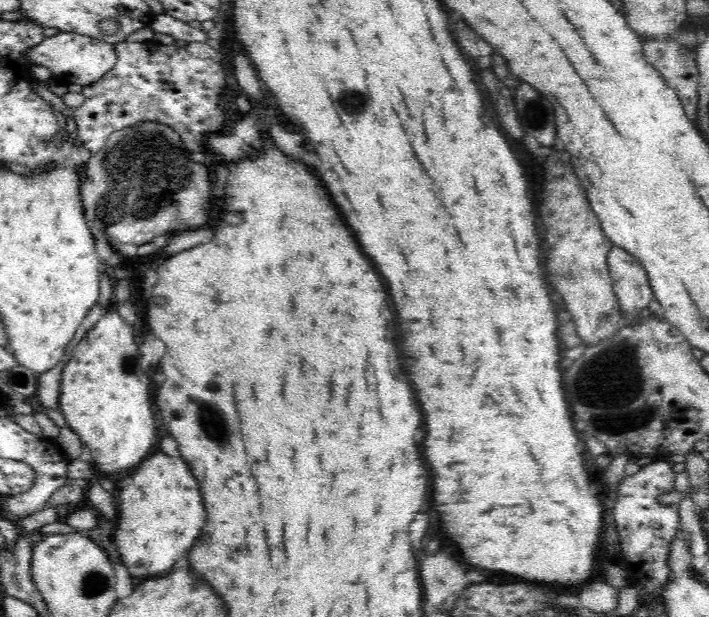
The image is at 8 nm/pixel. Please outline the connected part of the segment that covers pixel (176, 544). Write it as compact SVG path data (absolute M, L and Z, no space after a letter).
M154 454L152 458L144 460L140 468L132 476L132 484L120 492L118 496L118 528L114 534L114 542L122 554L122 562L132 574L132 578L152 578L162 572L168 572L186 552L194 546L202 526L206 524L206 510L200 496L200 488L196 478L192 476L190 468L182 458L170 458Z

